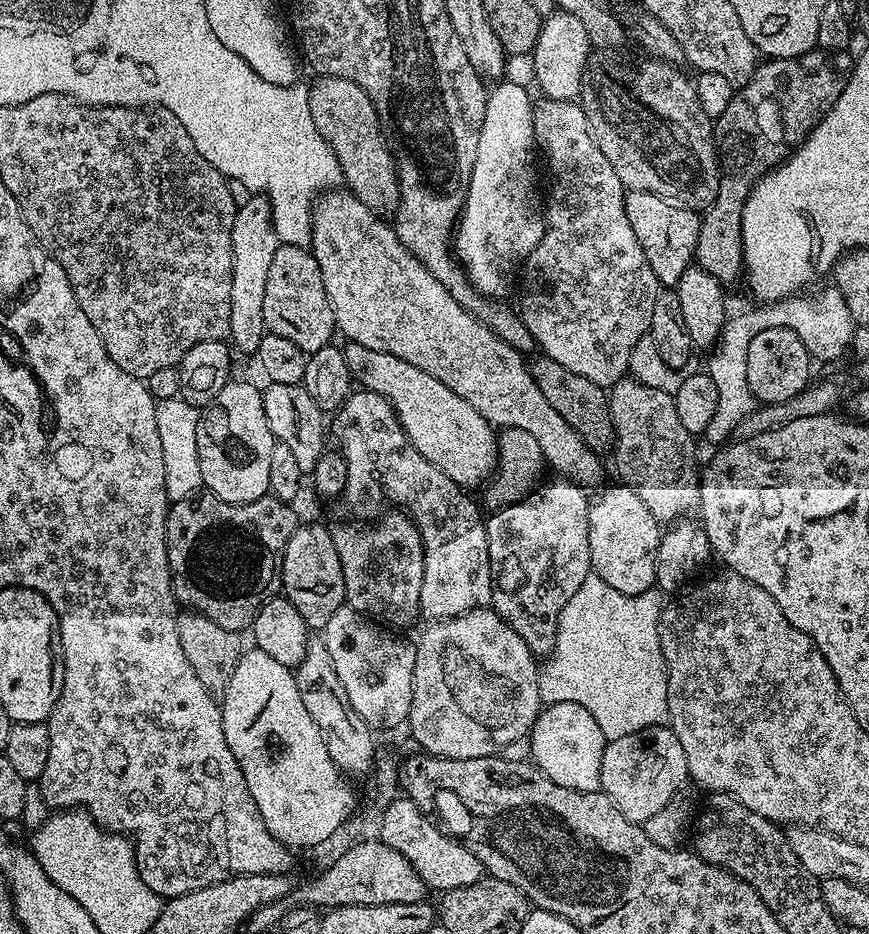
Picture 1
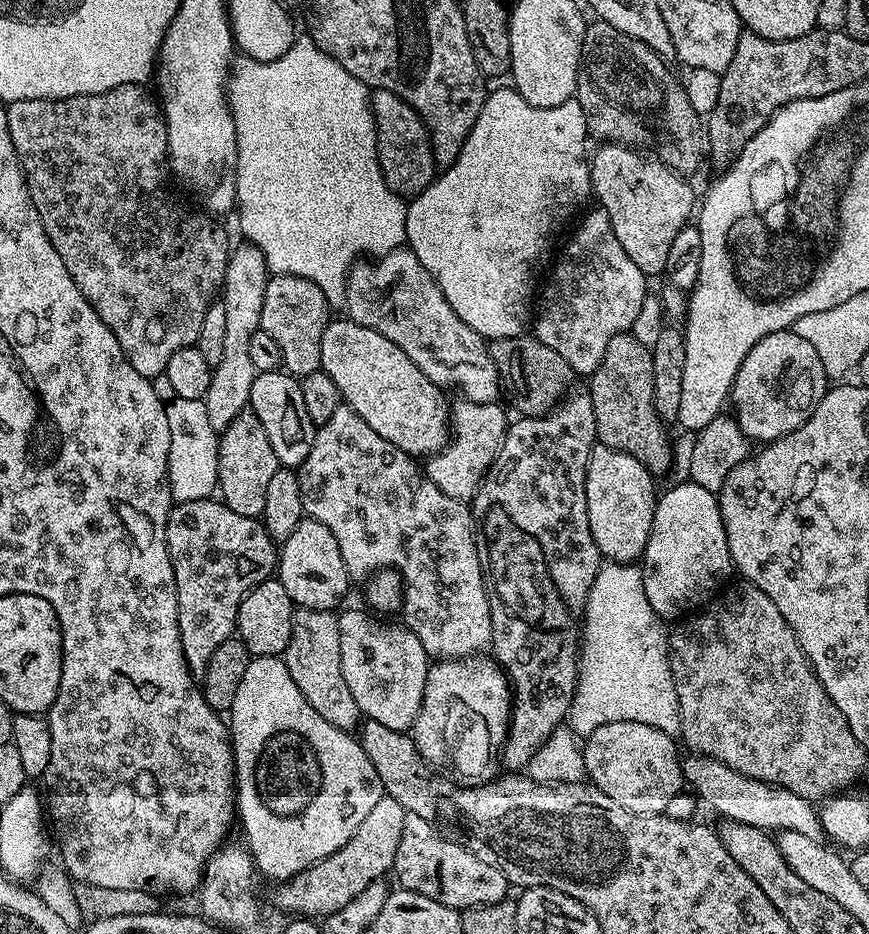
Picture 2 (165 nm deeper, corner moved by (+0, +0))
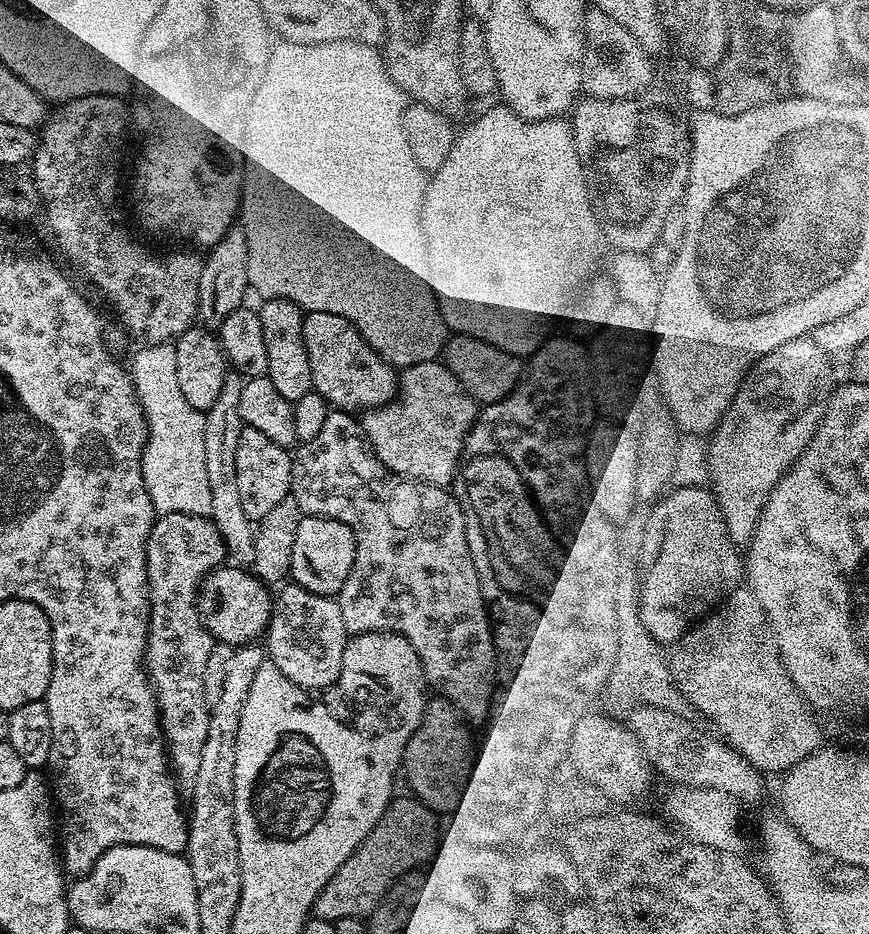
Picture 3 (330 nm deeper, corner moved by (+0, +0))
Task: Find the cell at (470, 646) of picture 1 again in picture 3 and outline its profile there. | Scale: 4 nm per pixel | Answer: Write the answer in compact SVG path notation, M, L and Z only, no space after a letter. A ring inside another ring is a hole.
M443 698L429 699L424 709L424 716L421 718L420 725L408 744L402 751L404 757L404 768L402 764L402 772L408 775L408 784L412 787L411 795L426 807L432 809L433 813L451 814L456 811L460 795L464 789L464 783L468 781L470 771L470 752L468 756L468 732L464 729L465 721L458 715L455 707L449 704Z

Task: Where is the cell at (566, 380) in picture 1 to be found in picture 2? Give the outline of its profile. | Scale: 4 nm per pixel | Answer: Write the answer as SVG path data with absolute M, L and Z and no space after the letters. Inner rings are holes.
M525 334L523 336L511 336L501 340L493 340L489 343L488 353L500 375L503 391L506 396L509 396L516 403L517 413L520 416L546 415L565 396L569 395L570 389L573 387L571 384L572 380L574 381L574 373L570 362L566 362L566 358L562 358L562 354L557 354L556 351L550 350L550 346L546 346L546 342L536 339L535 335Z

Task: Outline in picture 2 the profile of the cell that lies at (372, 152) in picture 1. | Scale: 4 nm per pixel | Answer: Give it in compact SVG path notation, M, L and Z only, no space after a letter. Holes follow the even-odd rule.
M377 88L371 97L372 113L376 119L378 158L386 186L405 198L417 196L438 175L438 165L432 153L432 137L428 135L424 119L402 97L390 90Z

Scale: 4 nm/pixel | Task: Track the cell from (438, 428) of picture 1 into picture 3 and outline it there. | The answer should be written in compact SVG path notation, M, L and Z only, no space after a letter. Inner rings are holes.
M309 312L305 315L302 334L306 342L306 358L310 358L310 378L315 392L322 394L333 409L343 410L349 414L361 410L380 408L390 403L398 391L398 372L391 364L387 364L358 334L358 330L346 318L338 318L338 314L325 312Z

